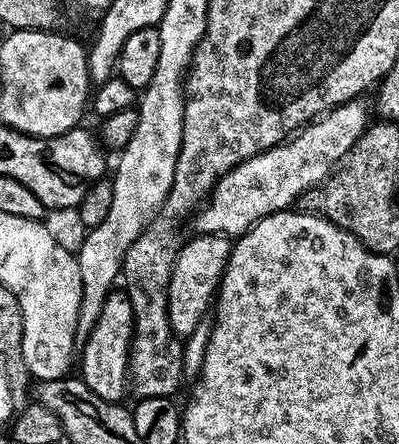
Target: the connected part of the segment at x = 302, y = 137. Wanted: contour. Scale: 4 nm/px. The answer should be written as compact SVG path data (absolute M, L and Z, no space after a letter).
M360 101L342 103L319 121L309 122L287 141L238 164L212 188L207 200L208 207L199 208L201 211L196 219L195 230L202 235L227 233L236 237L275 211L289 210L296 198L299 200L305 192L321 186L327 180L324 178L331 173L332 166L337 162L336 167L347 156L363 137L369 123L370 119Z

